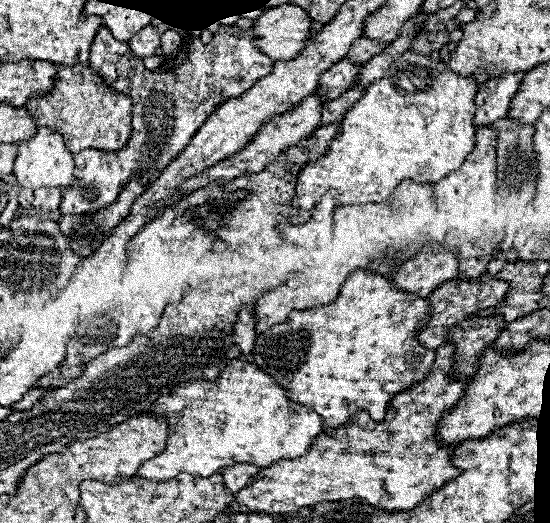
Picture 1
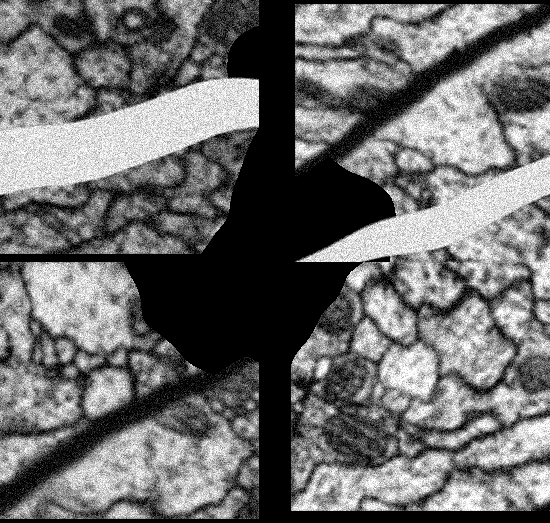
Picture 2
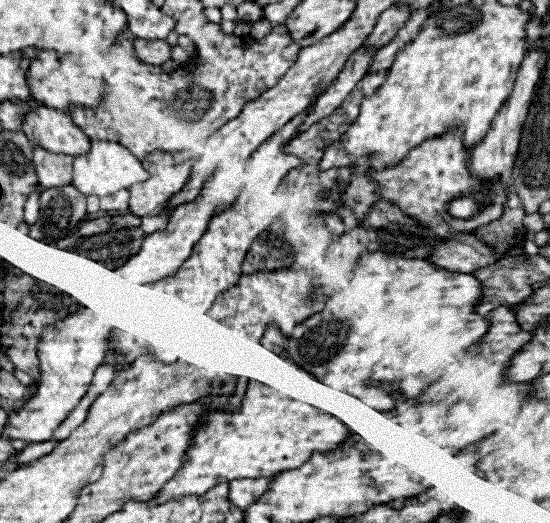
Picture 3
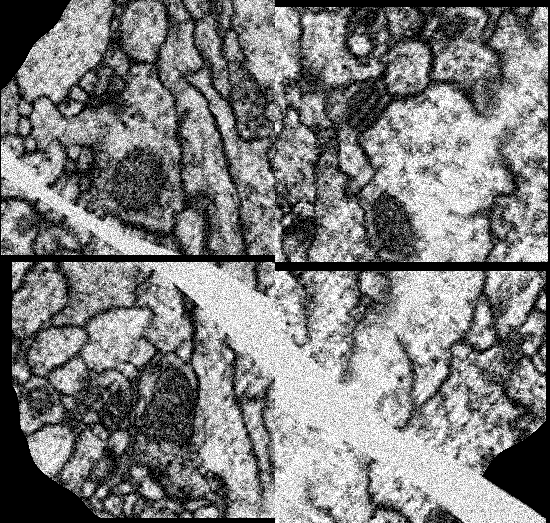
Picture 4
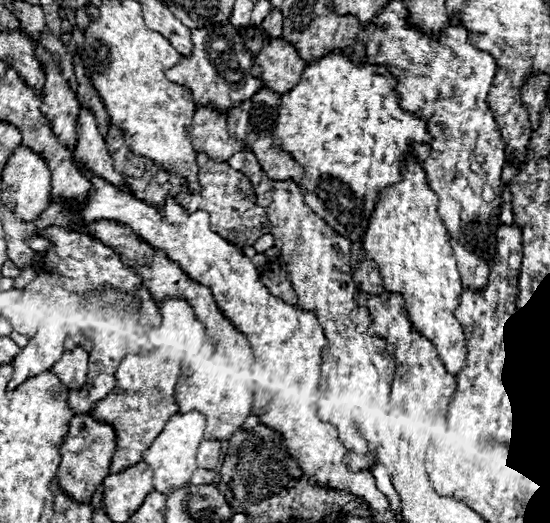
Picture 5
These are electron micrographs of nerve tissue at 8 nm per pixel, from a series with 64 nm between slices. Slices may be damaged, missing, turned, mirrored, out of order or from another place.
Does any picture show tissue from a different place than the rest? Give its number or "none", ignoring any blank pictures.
none

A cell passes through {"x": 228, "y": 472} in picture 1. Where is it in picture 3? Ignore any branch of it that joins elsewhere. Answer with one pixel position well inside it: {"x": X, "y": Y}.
{"x": 242, "y": 493}

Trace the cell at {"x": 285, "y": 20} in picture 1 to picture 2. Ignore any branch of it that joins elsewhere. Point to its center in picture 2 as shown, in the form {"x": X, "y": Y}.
{"x": 108, "y": 393}

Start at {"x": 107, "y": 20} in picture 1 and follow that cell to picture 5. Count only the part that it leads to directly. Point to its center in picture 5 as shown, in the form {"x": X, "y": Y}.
{"x": 42, "y": 351}

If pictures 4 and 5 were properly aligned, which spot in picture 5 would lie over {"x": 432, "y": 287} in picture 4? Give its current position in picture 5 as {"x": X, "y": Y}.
{"x": 414, "y": 266}

